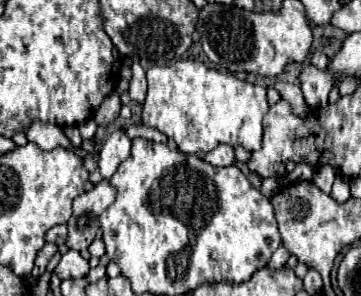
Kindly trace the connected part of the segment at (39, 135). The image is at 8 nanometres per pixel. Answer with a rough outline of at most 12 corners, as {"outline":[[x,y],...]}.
{"outline":[[60,126],[28,128],[26,138],[42,150],[70,146]]}

